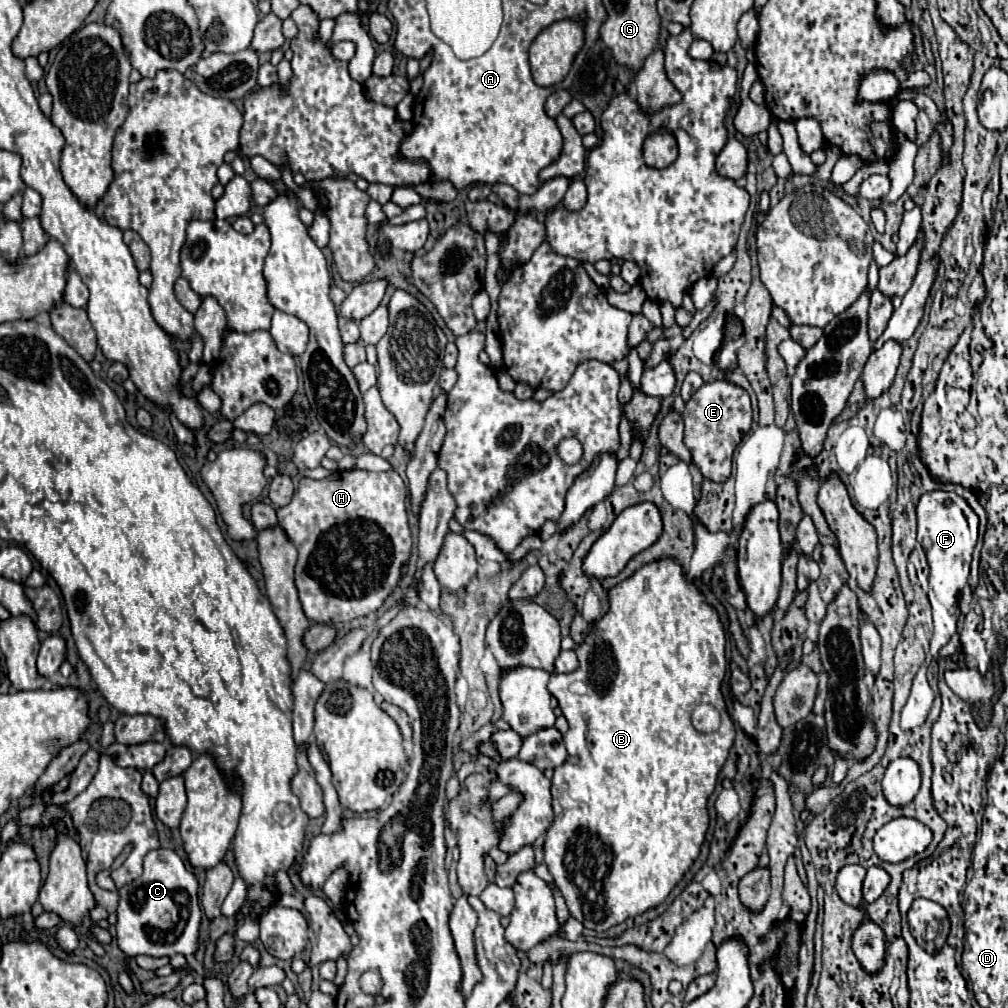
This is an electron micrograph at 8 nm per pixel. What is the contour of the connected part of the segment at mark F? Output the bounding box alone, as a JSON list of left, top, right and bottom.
[916,491,979,657]

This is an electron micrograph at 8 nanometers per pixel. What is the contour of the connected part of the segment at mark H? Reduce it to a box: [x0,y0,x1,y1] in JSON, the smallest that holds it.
[278,471,412,623]

